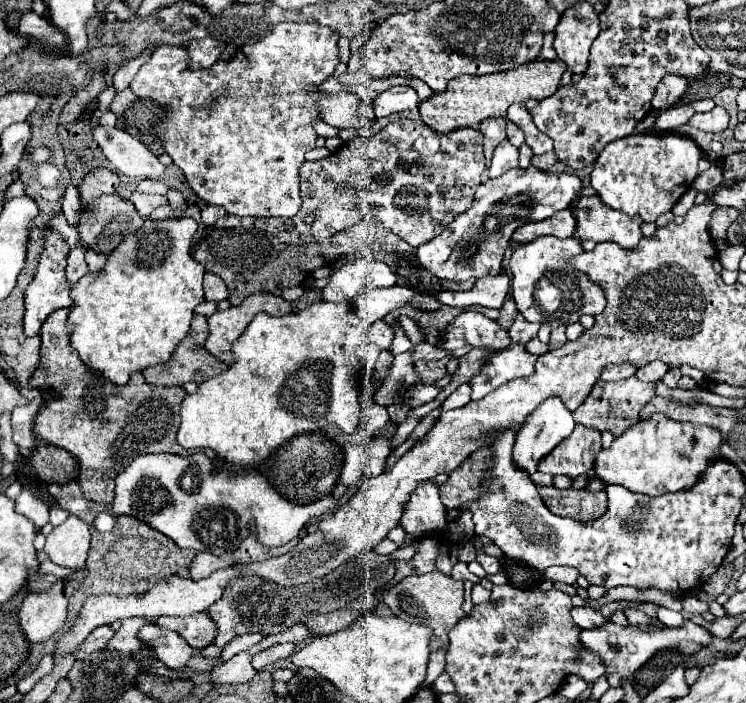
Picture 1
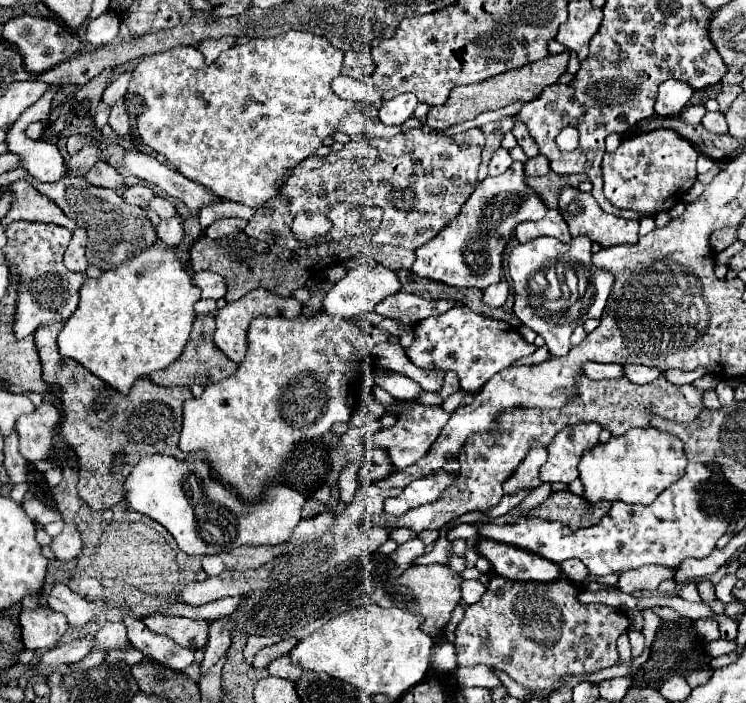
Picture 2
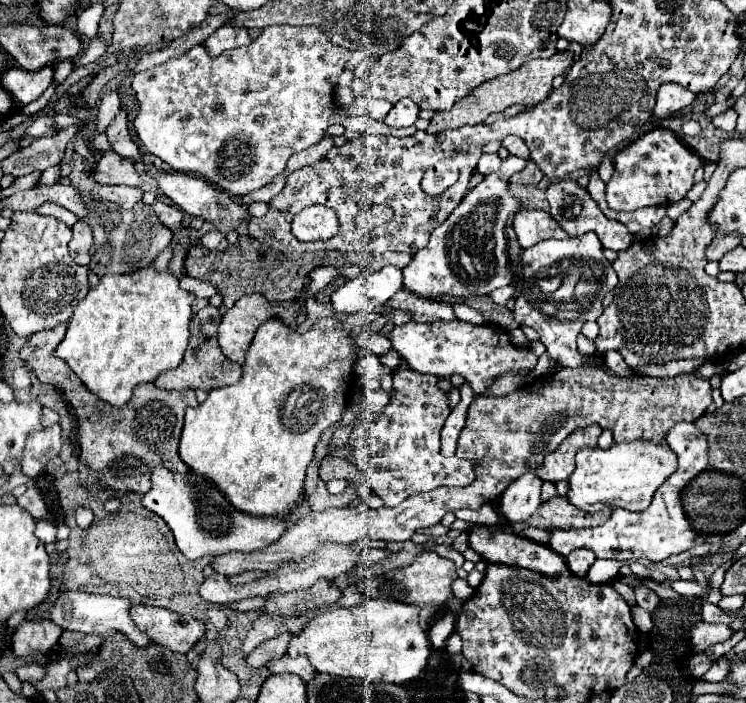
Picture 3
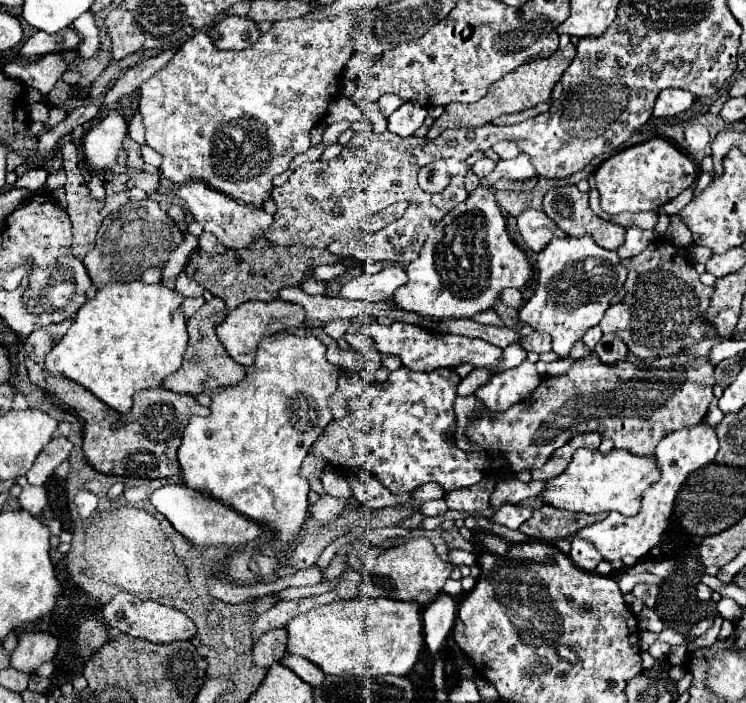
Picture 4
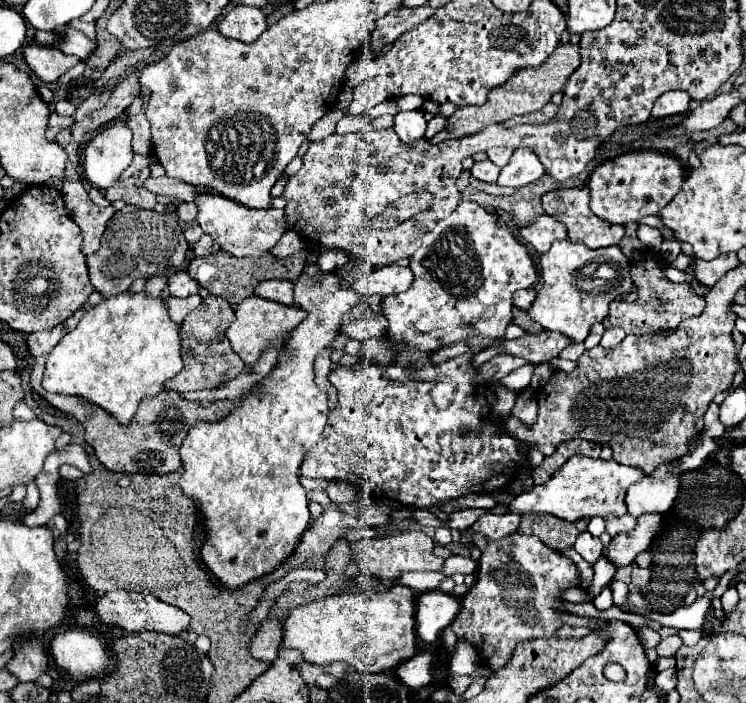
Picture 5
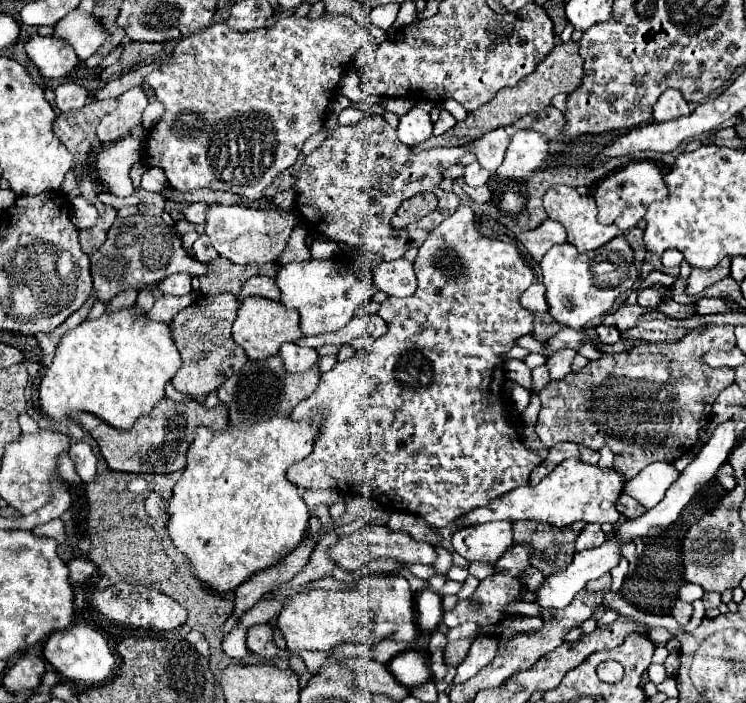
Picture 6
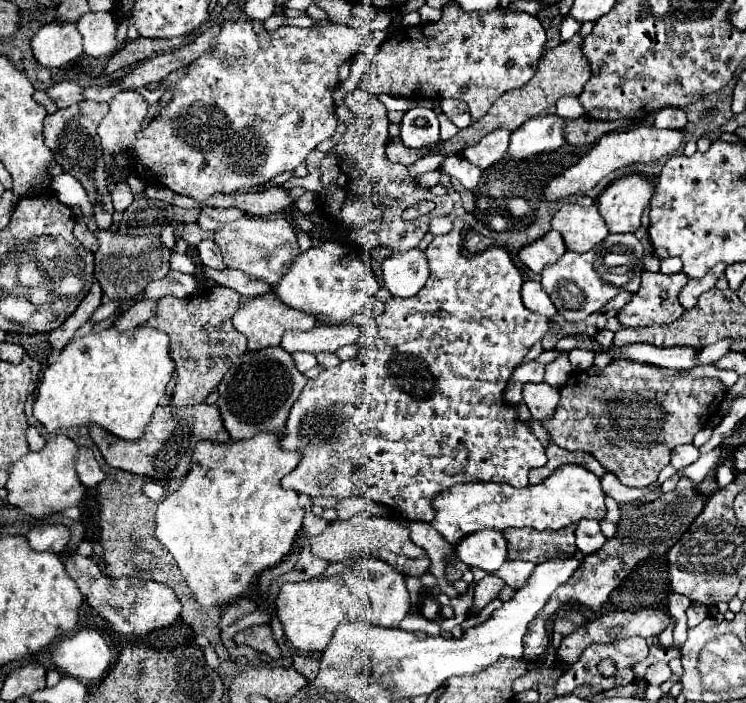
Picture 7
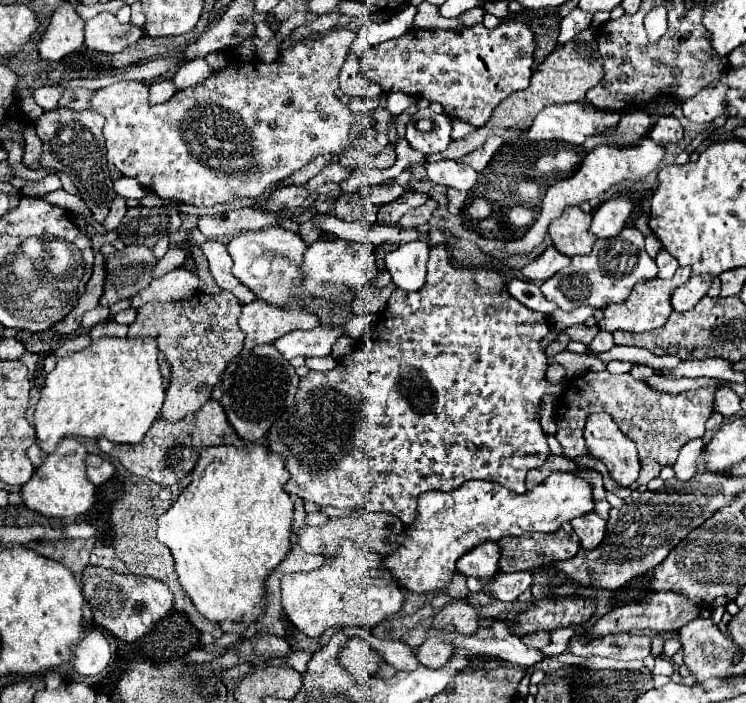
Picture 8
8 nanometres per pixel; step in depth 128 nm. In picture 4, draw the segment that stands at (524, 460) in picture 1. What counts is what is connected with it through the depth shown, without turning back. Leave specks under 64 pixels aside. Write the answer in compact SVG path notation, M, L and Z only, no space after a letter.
M504 504L490 520L500 524L500 526L506 526L510 530L518 530L518 526L522 522L526 522L530 516L532 516L532 508L520 508L514 504Z

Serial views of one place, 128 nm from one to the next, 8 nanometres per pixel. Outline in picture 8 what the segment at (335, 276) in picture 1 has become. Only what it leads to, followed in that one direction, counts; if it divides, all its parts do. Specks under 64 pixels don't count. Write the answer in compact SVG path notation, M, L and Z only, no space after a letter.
M424 240L408 242L386 254L386 270L392 282L402 290L420 290L426 282L428 244Z

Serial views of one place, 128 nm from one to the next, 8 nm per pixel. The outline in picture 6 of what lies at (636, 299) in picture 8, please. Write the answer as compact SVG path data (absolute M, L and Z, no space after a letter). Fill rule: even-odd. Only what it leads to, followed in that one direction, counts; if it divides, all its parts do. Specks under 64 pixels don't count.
M652 286L640 290L640 294L638 294L638 306L642 306L642 308L656 308L662 304L662 300L664 300L664 296L658 290L654 290ZM700 298L698 302L694 302L696 306L696 314L716 314L716 312L730 312L724 302L720 302L718 298Z

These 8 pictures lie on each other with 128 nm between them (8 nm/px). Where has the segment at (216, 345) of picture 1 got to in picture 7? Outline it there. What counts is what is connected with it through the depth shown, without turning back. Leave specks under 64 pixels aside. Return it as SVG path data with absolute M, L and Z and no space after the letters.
M264 294L260 298L250 298L246 300L240 310L234 314L232 318L236 330L240 330L246 338L248 338L248 350L260 350L266 346L278 346L282 340L282 334L286 330L310 330L316 326L316 318L304 314L302 310L294 310L284 306L282 302L278 302L276 298Z

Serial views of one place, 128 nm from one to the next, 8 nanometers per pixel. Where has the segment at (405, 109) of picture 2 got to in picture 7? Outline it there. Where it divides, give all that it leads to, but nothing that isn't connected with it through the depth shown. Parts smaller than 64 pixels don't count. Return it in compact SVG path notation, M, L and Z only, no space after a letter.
M430 108L408 110L400 124L400 138L408 148L428 148L440 142L438 116Z

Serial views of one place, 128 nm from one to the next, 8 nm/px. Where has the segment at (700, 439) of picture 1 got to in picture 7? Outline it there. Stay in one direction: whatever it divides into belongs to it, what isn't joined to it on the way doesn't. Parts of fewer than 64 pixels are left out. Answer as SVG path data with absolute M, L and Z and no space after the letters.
M560 466L552 476L536 486L524 490L512 488L510 484L498 482L470 482L442 490L432 500L434 518L430 526L452 546L444 556L446 566L456 564L456 546L462 538L478 530L506 530L506 528L534 528L534 530L560 530L570 524L576 524L582 518L602 520L606 516L604 506L606 494L600 486L600 480L584 470L582 466Z

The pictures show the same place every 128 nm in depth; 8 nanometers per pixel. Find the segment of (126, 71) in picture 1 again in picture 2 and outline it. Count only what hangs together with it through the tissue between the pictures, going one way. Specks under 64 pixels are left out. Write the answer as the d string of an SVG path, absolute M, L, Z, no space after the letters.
M124 72L124 74L120 74L106 90L104 90L104 94L102 94L102 102L104 104L108 104L108 106L114 106L124 94L126 94L126 90L128 90L128 80L130 80L130 72Z

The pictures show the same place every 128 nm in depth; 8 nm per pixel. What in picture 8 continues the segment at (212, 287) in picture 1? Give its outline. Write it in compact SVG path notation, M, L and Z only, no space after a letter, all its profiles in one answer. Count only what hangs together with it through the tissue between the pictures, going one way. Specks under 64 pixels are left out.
M176 268L168 274L164 274L162 278L152 280L148 288L140 290L140 294L136 294L130 300L130 308L138 310L140 306L144 306L148 302L184 300L184 298L190 298L196 290L198 290L198 276L184 268Z

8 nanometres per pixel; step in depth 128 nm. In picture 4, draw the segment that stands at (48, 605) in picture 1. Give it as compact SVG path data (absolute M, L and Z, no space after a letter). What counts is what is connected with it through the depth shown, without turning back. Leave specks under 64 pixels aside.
M26 632L20 636L18 648L12 652L10 666L28 674L34 674L34 670L52 660L58 650L58 640L48 632Z

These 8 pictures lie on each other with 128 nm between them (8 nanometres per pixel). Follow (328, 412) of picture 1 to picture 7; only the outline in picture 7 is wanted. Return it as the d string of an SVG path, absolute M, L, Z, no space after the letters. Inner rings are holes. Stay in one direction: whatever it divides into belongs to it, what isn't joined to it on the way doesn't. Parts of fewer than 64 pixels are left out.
M324 242L322 246L310 248L296 258L288 274L284 274L284 278L276 286L276 294L290 308L300 308L302 312L312 316L324 314L338 324L362 312L362 308L374 298L378 288L380 284L372 268L364 260L350 254L338 242ZM260 432L256 434L254 438L250 440L238 440L238 442L228 442L228 444L216 444L216 442L198 442L196 444L196 450L194 450L194 456L192 456L192 466L190 466L190 472L188 476L184 478L182 486L168 498L164 498L158 506L158 512L156 512L156 538L170 550L170 554L176 558L176 564L186 580L186 584L190 586L196 602L202 606L202 608L214 608L214 606L226 606L226 604L232 604L236 602L238 598L242 598L244 594L248 594L248 590L252 588L252 582L256 580L256 576L276 564L280 564L288 552L292 550L292 544L298 536L298 530L302 526L302 516L304 516L304 508L300 506L300 496L294 492L294 490L284 490L280 486L280 480L292 472L300 460L300 454L296 452L286 452L278 446L278 440L280 436L272 434L272 432Z

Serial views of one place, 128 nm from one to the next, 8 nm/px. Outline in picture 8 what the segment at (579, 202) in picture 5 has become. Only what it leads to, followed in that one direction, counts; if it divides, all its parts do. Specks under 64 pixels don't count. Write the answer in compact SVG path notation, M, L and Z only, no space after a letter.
M566 208L562 216L558 216L548 228L554 248L564 256L586 254L588 250L592 250L596 238L588 234L588 222L592 222L592 216L586 214L582 208Z

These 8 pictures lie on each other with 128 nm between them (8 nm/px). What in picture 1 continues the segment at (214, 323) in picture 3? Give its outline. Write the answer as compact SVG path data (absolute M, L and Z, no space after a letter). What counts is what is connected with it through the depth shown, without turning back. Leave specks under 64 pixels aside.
M194 316L192 320L192 326L190 326L190 332L188 336L178 344L176 352L172 354L172 358L166 362L166 364L160 364L160 366L150 366L148 370L144 370L144 378L146 382L150 384L156 384L156 386L182 386L186 382L206 382L218 374L222 374L224 370L228 370L228 364L218 360L216 356L212 356L206 348L204 348L204 340L208 338L208 320L204 316Z

